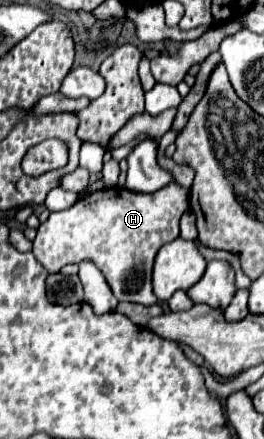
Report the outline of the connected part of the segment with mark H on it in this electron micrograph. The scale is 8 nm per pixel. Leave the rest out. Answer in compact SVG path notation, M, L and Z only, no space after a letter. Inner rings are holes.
M171 183L155 193L135 193L125 187L99 189L79 197L79 201L73 207L59 213L51 213L47 223L39 225L37 237L33 239L33 253L49 273L59 273L61 267L69 263L81 263L89 259L103 273L113 295L119 301L153 305L157 303L157 297L151 289L153 261L161 245L171 243L179 237L179 219L185 209L189 209L189 191L177 183Z

